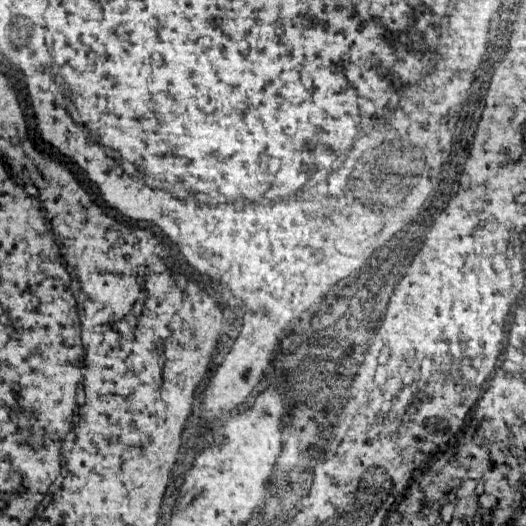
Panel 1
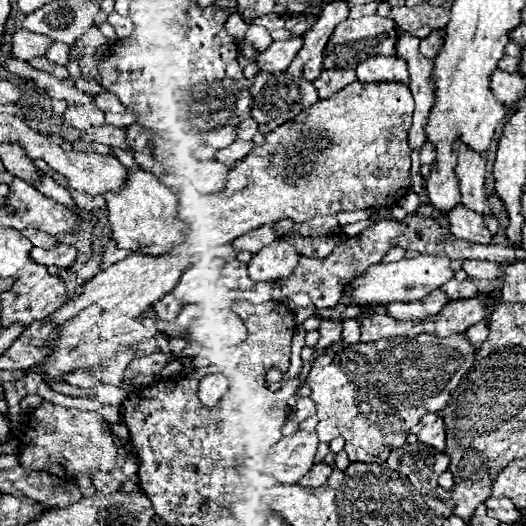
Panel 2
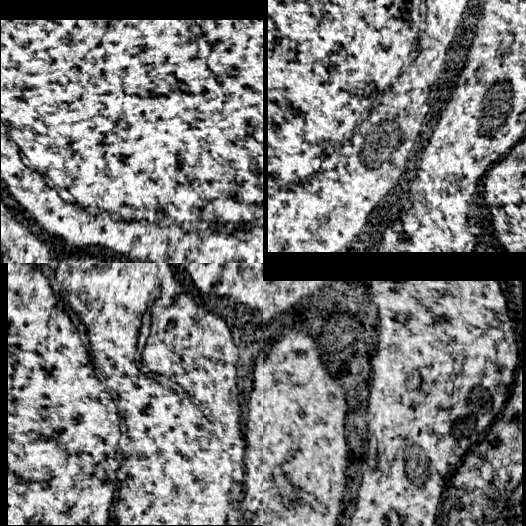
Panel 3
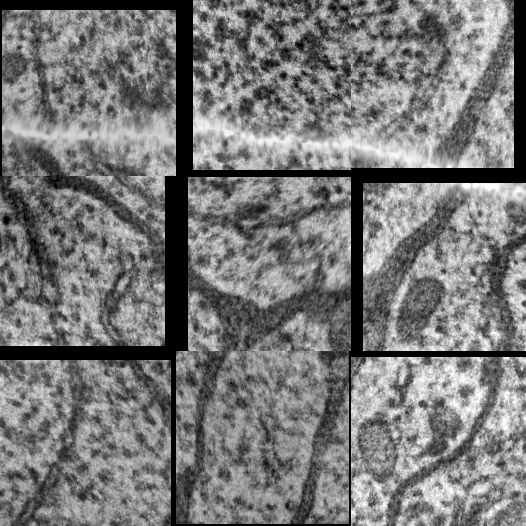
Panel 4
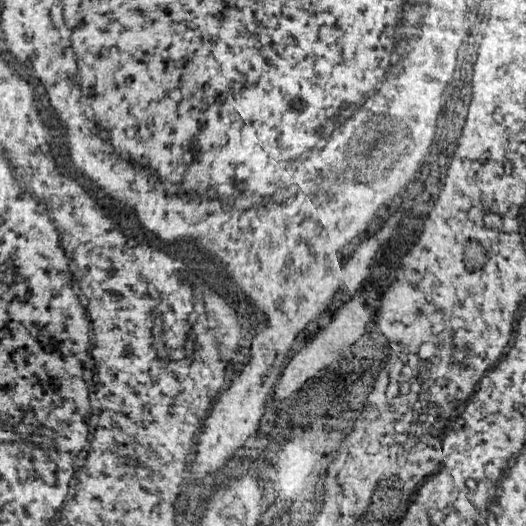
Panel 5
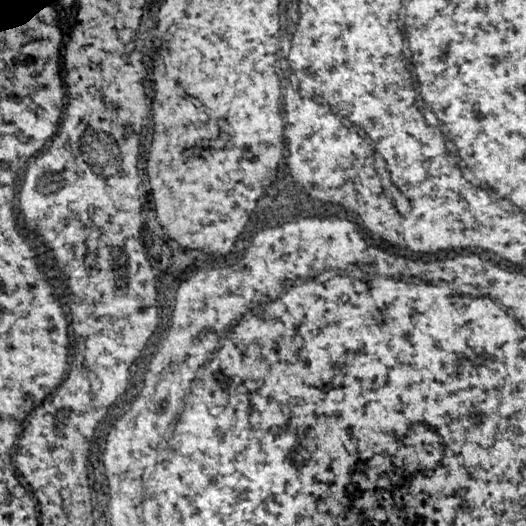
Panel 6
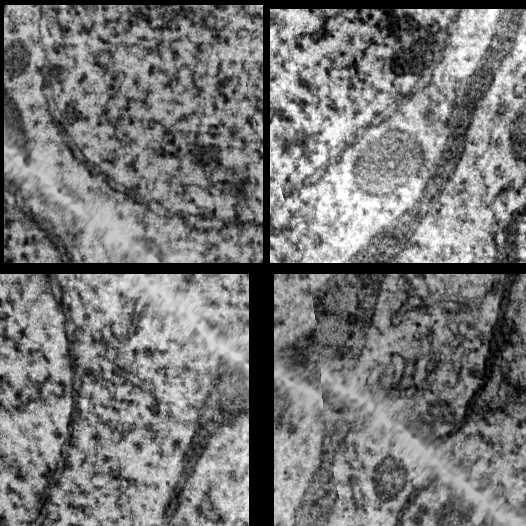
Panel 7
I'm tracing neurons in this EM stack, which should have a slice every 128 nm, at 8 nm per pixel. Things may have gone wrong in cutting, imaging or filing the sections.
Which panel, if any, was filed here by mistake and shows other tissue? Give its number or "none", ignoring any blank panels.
2

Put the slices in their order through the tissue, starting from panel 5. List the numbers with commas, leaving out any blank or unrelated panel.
5, 1, 7, 3, 4, 6

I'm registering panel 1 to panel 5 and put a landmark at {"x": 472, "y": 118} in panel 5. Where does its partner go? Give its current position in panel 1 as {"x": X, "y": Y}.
{"x": 486, "y": 134}

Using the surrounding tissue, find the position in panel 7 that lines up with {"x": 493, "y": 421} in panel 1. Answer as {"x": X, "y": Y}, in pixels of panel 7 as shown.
{"x": 493, "y": 409}

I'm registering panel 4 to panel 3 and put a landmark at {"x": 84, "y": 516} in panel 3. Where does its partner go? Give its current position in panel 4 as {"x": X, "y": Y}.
{"x": 30, "y": 470}

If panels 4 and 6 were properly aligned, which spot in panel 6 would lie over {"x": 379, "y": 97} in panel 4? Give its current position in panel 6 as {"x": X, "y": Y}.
{"x": 196, "y": 467}

